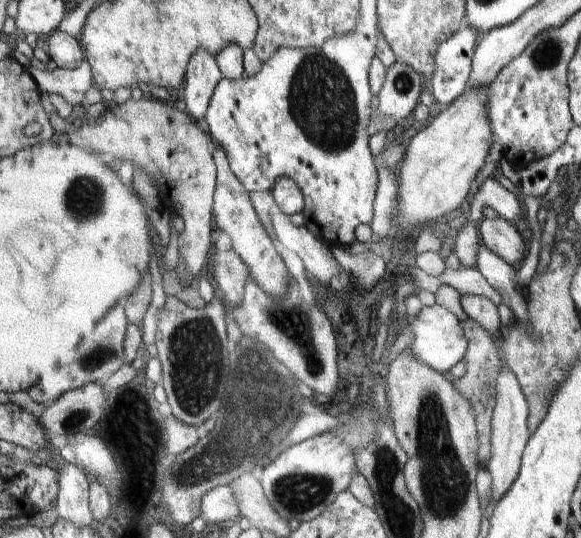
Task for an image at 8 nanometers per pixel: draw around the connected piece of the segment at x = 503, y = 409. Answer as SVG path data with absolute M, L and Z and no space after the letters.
M506 365L502 367L496 384L497 393L492 417L492 455L490 455L490 461L488 461L486 467L492 477L490 501L498 501L502 498L519 477L523 452L528 439L531 437L527 429L530 411L528 399L526 399L526 395L524 395L524 391L516 380L514 373Z

